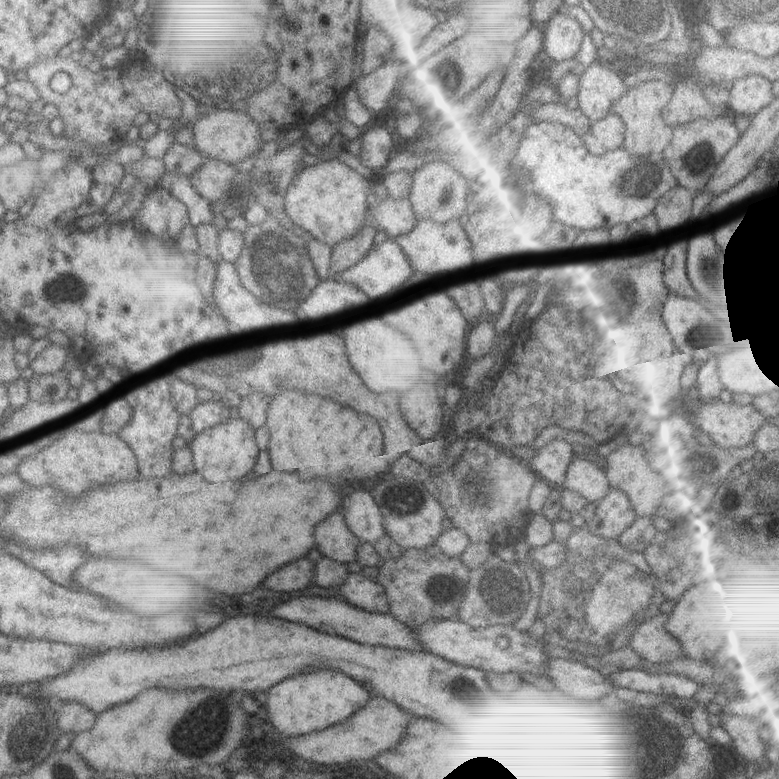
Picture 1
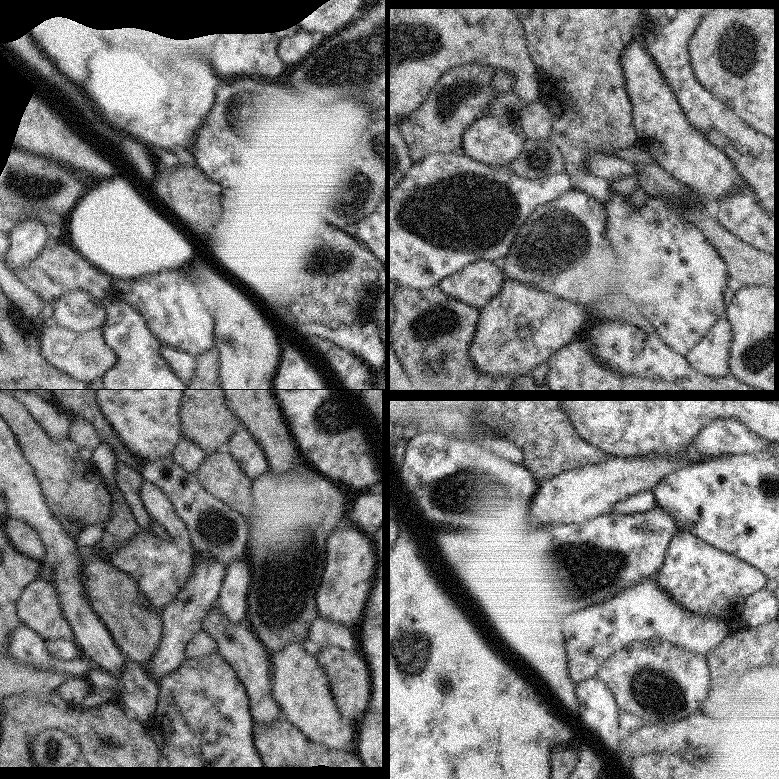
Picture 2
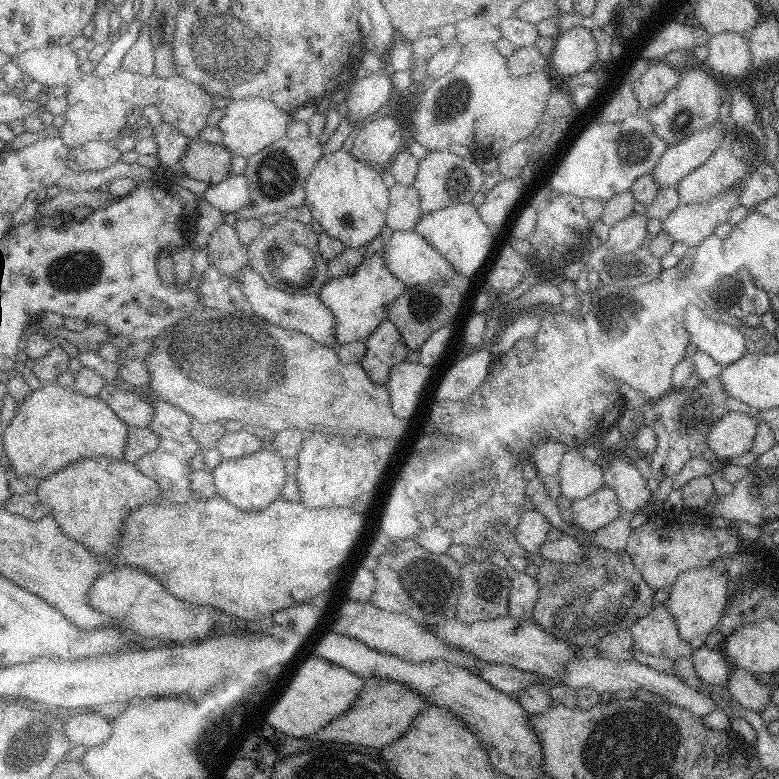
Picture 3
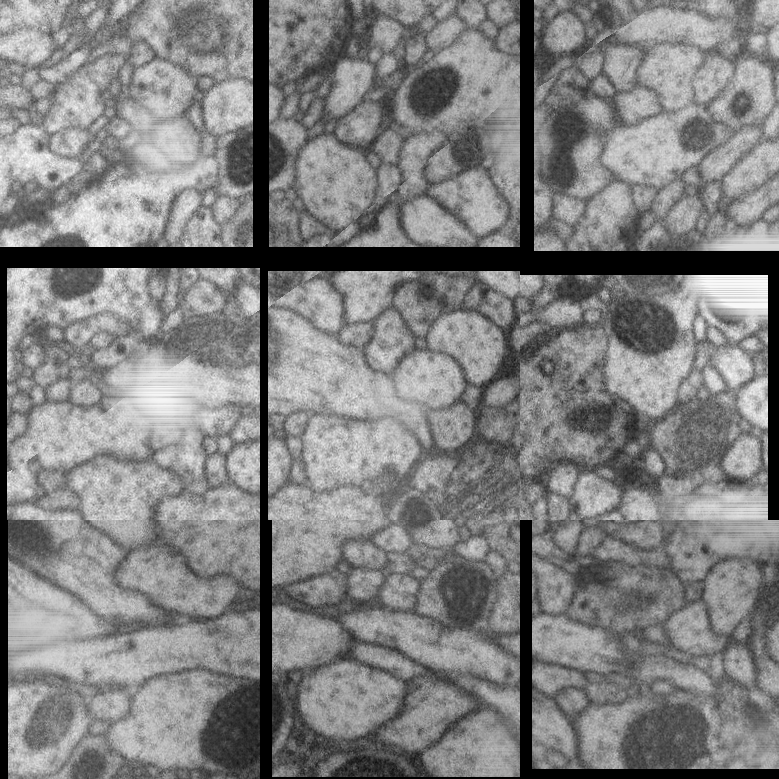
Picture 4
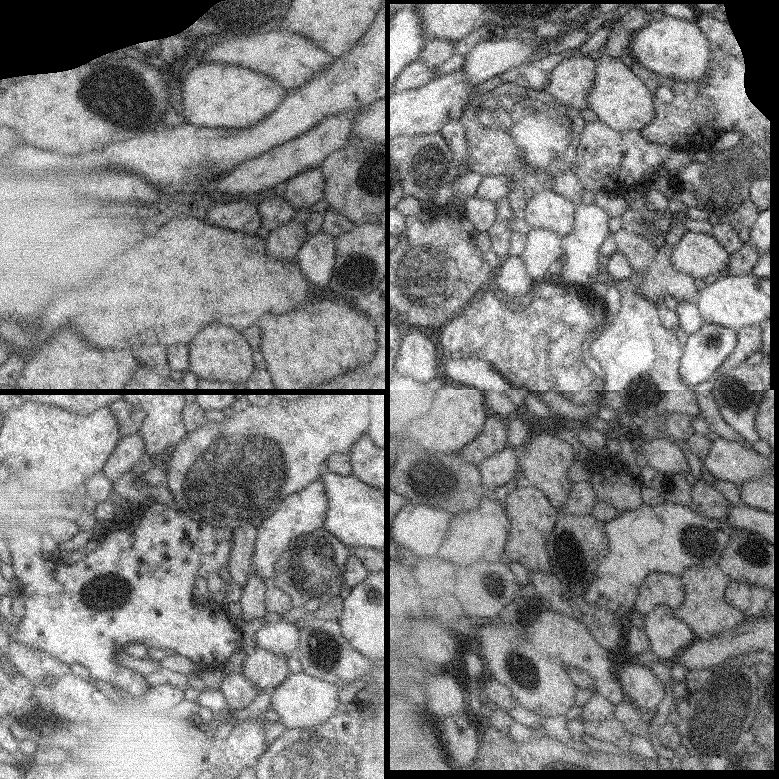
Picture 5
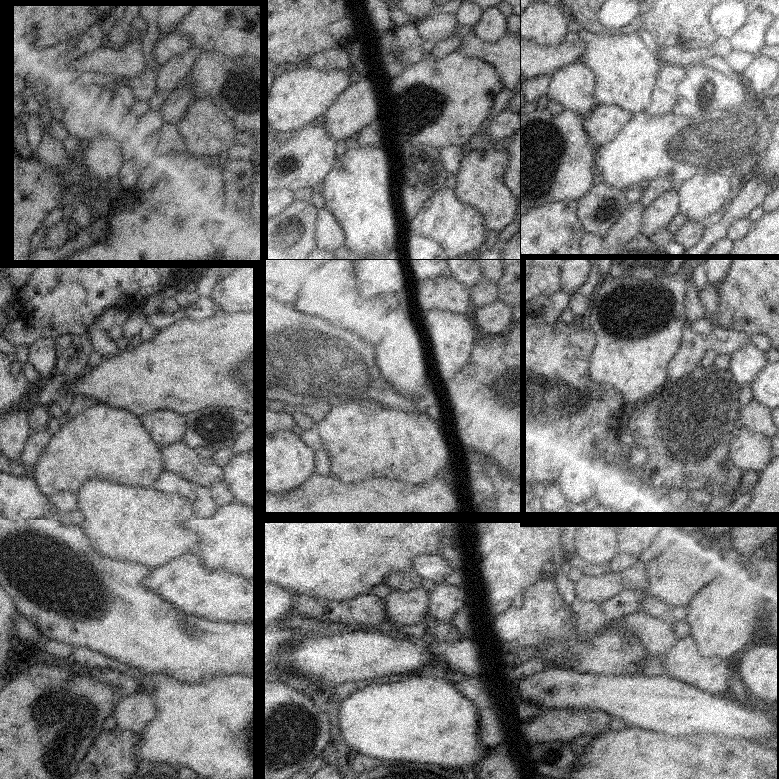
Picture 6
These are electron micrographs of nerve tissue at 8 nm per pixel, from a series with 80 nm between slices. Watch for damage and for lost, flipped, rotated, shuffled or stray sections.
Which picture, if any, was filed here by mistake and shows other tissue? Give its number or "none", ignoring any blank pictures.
2

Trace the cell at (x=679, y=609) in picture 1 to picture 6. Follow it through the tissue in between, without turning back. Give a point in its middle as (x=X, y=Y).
(x=723, y=617)

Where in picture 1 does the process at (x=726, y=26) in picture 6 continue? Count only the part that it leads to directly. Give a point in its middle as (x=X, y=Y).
(x=761, y=39)

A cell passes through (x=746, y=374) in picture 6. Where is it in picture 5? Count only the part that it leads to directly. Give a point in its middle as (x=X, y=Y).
(x=706, y=348)

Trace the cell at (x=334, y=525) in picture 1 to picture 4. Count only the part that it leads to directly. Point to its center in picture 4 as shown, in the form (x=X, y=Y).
(x=365, y=554)

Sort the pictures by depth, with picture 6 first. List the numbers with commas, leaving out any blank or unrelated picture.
6, 4, 3, 5, 1

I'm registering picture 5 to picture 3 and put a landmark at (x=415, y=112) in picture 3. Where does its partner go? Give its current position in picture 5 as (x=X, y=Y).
(x=471, y=659)

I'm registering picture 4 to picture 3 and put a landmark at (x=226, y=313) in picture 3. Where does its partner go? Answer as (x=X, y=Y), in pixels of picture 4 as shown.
(x=214, y=313)

